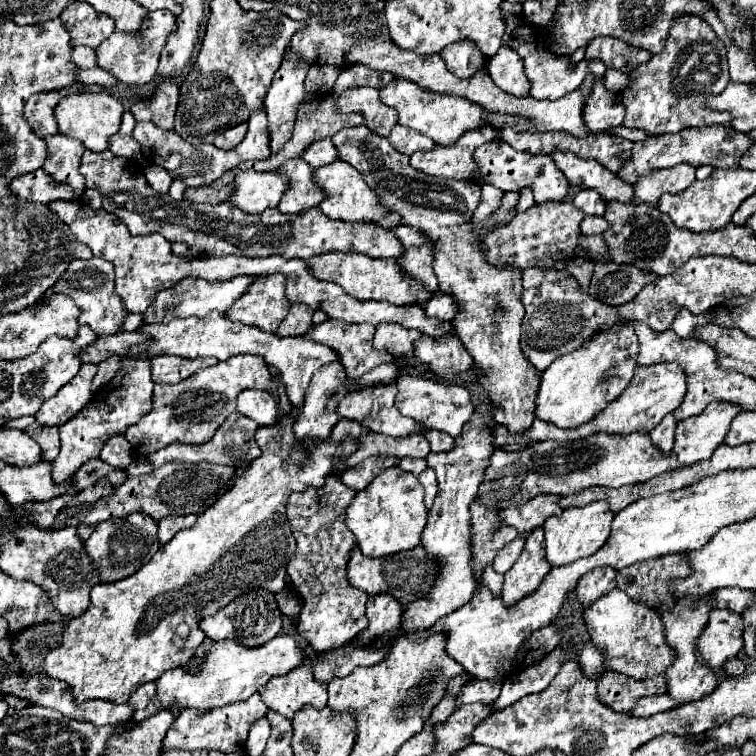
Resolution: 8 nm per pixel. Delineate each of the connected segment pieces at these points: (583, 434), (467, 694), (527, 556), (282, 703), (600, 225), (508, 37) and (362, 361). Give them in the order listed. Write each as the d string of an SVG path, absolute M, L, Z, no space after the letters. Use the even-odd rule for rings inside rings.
M657 363L657 365L637 365L633 379L625 387L625 391L613 399L601 413L597 413L589 423L573 427L573 429L561 429L557 425L549 425L547 421L533 419L533 425L523 433L511 433L505 425L493 427L493 445L495 447L507 447L507 445L531 445L535 441L579 441L587 439L595 433L607 433L607 435L629 435L629 433L649 433L655 425L661 423L661 419L671 413L685 395L685 373L681 373L679 365L673 363Z
M487 680L469 681L461 687L461 695L457 695L457 707L463 703L493 703L499 697L501 685L489 685Z
M535 527L529 533L529 537L525 539L525 547L521 551L521 557L505 573L501 599L505 599L507 605L517 603L521 597L525 597L525 595L533 593L533 589L537 589L537 583L541 583L541 577L545 577L545 573L549 569L551 567L545 561L543 529Z
M311 659L291 669L287 675L275 675L261 691L263 703L279 715L293 719L293 713L303 705L323 709L327 705L327 683L321 683L311 673Z
M585 215L583 223L581 223L581 233L585 233L585 235L599 235L605 229L609 229L609 223L597 215Z
M503 1L501 5L503 9L503 19L507 23L507 33L505 33L505 41L503 45L509 45L513 49L517 49L517 53L523 57L525 61L525 73L531 81L531 97L537 97L537 99L547 99L547 101L555 101L567 93L571 93L573 89L577 89L581 85L581 81L585 79L587 73L595 73L597 77L601 77L605 73L605 65L601 65L601 61L581 61L581 63L571 63L563 57L557 57L549 51L545 39L539 35L537 37L537 31L535 27L525 19L523 15L523 9L521 5L513 5L509 1ZM511 19L517 19L515 25L511 23Z
M327 319L319 325L313 325L303 337L337 351L341 355L347 377L357 379L381 363L397 361L395 357L389 359L387 353L377 353L373 349L373 333L375 329L371 329L371 325L355 325Z

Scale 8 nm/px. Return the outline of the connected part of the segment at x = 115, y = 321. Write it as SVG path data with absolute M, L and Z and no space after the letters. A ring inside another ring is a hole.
M73 259L65 273L59 277L59 281L51 287L51 293L63 293L71 299L75 299L75 305L81 309L79 325L89 325L97 335L113 335L121 329L127 313L121 305L121 297L115 293L113 285L113 265L105 259Z

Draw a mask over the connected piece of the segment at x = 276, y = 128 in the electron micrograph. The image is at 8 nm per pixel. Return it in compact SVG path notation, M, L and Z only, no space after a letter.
M285 53L285 61L277 69L271 89L263 101L269 119L269 147L277 153L291 137L297 105L305 97L305 75L309 65L293 65L293 53Z

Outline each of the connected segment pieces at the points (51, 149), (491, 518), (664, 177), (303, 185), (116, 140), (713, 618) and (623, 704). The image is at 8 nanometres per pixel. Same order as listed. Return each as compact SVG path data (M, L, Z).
M61 133L53 137L45 137L47 141L47 159L41 167L49 173L57 185L69 185L75 193L73 201L79 201L85 191L85 177L81 177L81 155L85 147L77 139L69 139Z
M479 501L471 503L471 561L477 587L483 585L481 573L493 563L497 551L517 537L513 527L497 527L497 511L485 507Z
M689 163L675 165L671 169L655 169L645 177L639 177L635 197L641 203L657 203L663 193L681 193L695 181L695 167Z
M291 159L285 161L277 173L285 179L289 179L289 187L283 193L279 201L281 213L301 213L311 207L317 207L321 201L321 189L317 189L311 181L313 167L307 165L303 159Z
M125 111L123 113L123 119L121 119L119 131L113 137L109 137L109 151L113 155L129 157L129 159L137 159L141 155L139 143L131 137L133 127L135 127L135 117L129 111Z
M713 609L709 613L709 619L707 619L703 633L697 637L697 643L695 643L697 661L701 661L709 669L721 667L723 661L727 661L729 657L735 657L741 651L741 647L743 647L741 635L743 635L743 617L737 617L729 609Z
M607 671L601 675L597 683L599 701L623 713L625 709L629 709L629 705L633 705L633 701L637 701L637 697L645 697L653 693L665 693L665 675L653 677L649 681L633 681L623 673Z

